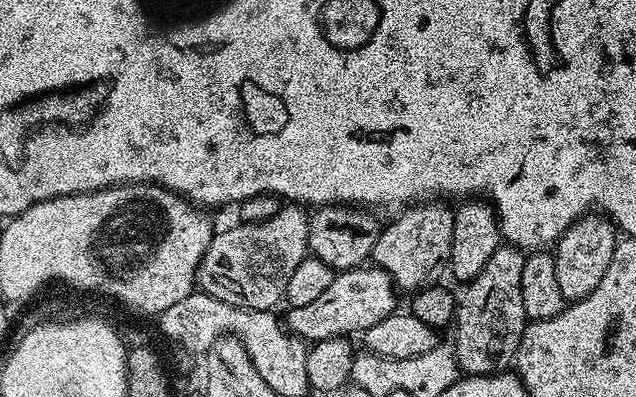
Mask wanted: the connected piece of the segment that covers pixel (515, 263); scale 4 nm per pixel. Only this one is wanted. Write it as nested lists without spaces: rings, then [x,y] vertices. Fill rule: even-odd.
[[[501,243],[497,251],[489,255],[489,263],[485,263],[479,274],[462,286],[463,294],[458,294],[453,320],[453,348],[455,358],[459,360],[460,370],[468,377],[489,377],[492,373],[502,373],[515,360],[521,335],[529,324],[525,315],[525,303],[521,299],[521,267],[525,267],[524,250],[517,248],[516,245]]]

